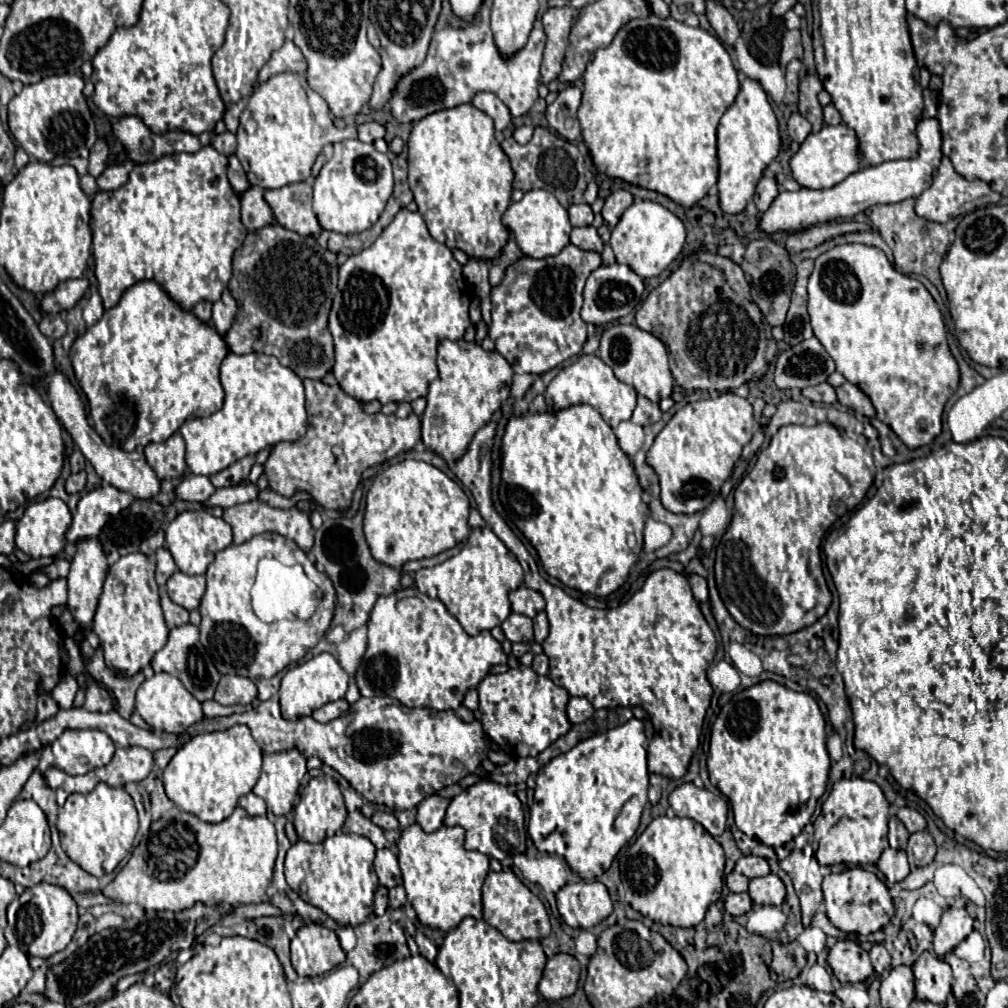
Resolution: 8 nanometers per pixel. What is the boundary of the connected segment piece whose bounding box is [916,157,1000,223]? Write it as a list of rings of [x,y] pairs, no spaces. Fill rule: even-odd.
[[[942,157],[942,163],[938,167],[938,175],[934,177],[932,185],[916,199],[916,213],[928,221],[936,221],[936,223],[946,223],[950,219],[956,219],[958,215],[966,215],[970,213],[972,209],[978,209],[978,207],[986,207],[986,205],[994,205],[1000,201],[1000,193],[992,191],[988,183],[984,181],[966,181],[964,177],[960,177],[950,159],[948,157]]]

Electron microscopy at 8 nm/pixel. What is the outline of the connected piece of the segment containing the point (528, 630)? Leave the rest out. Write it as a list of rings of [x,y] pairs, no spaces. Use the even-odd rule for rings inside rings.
[[[510,613],[510,617],[502,623],[502,631],[506,639],[512,643],[532,643],[534,641],[532,619],[518,615],[518,613]]]

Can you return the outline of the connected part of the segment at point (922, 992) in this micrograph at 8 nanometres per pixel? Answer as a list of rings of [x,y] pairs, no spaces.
[[[924,951],[912,965],[912,971],[916,983],[916,999],[930,1003],[946,1001],[952,983],[952,969],[946,961]]]

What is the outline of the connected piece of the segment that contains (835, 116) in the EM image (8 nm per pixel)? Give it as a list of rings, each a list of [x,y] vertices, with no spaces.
[[[830,103],[824,107],[824,125],[840,125],[842,123],[842,117],[840,113],[836,111],[836,107]]]

